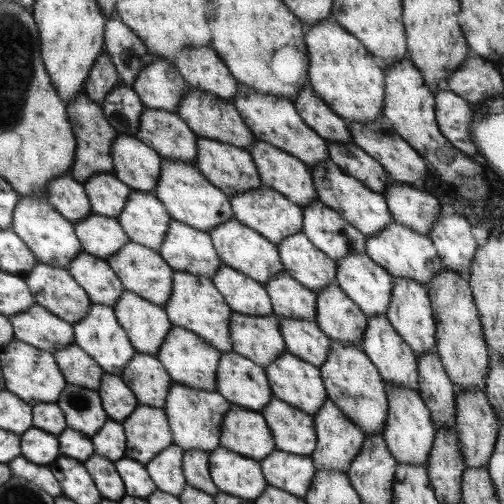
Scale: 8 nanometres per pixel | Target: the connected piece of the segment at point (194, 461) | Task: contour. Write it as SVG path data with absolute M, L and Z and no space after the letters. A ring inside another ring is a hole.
M196 448L184 450L182 452L182 471L186 484L209 496L215 496L219 490L211 480L208 458L208 453L202 450Z

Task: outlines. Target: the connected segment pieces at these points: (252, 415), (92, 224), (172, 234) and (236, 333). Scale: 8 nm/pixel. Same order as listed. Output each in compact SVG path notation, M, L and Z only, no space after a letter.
M233 404L222 417L219 447L258 463L275 449L271 431L261 413Z
M90 214L73 222L73 230L82 252L104 261L129 241L117 219L108 216Z
M171 218L158 253L173 271L209 279L221 263L208 233Z
M231 312L229 334L232 351L261 368L285 353L285 343L277 328L277 319L269 316L247 316Z

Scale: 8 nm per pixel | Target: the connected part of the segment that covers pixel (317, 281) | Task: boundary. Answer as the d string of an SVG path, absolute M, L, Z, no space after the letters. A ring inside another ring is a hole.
M295 232L293 236L286 236L279 244L275 244L283 265L283 272L287 273L301 286L308 288L311 292L317 293L330 284L336 284L335 271L336 262L317 250L307 240L302 232Z

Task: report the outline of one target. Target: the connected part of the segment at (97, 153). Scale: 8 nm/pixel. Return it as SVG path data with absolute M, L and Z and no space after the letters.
M83 91L78 92L78 95L74 96L66 104L66 114L76 142L74 163L70 168L69 176L84 186L85 181L91 179L93 175L102 173L112 174L114 166L110 148L118 134L111 128L108 120L102 114L100 105L89 100Z

